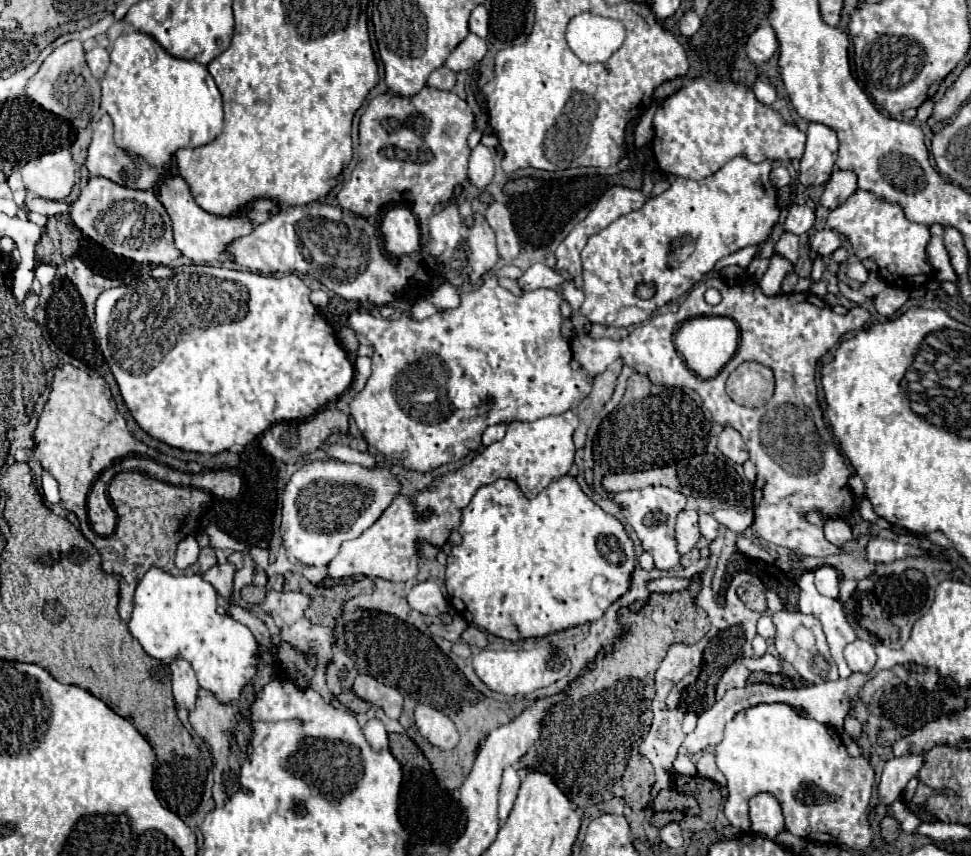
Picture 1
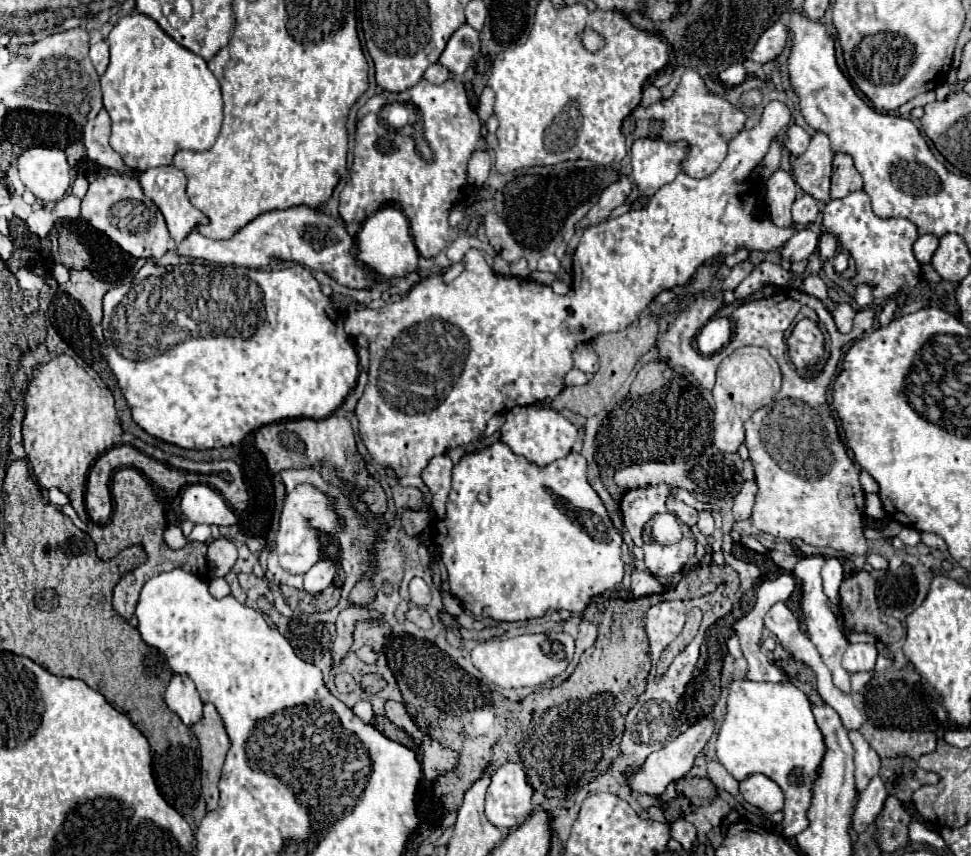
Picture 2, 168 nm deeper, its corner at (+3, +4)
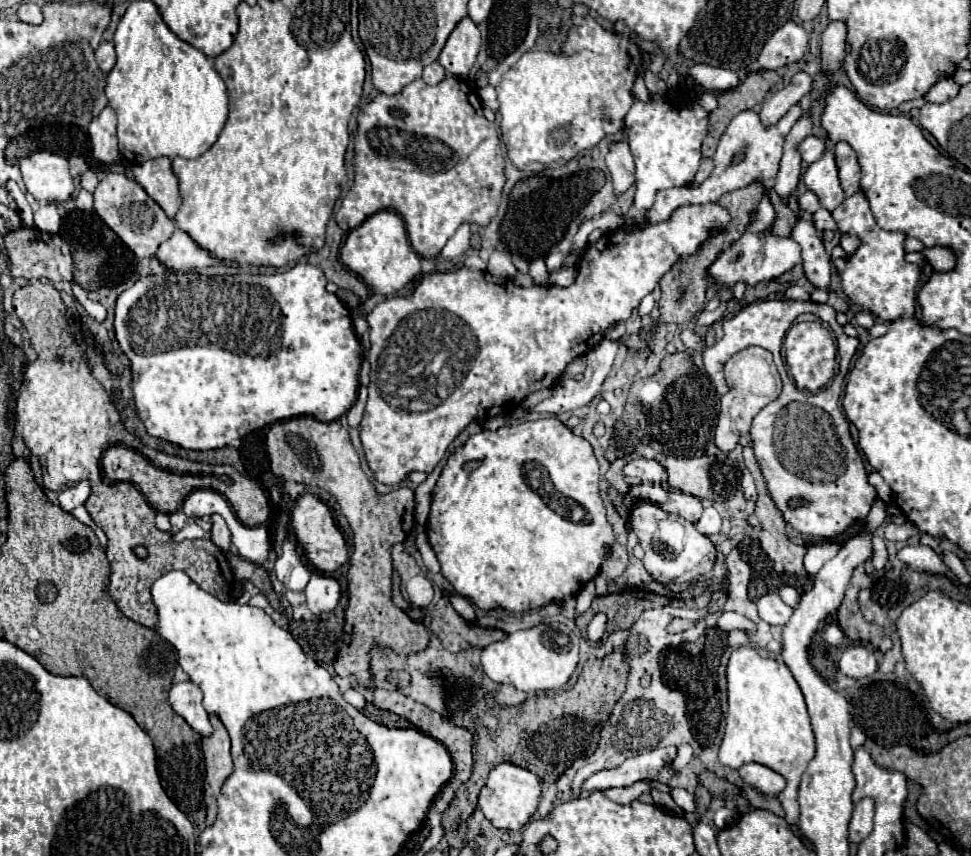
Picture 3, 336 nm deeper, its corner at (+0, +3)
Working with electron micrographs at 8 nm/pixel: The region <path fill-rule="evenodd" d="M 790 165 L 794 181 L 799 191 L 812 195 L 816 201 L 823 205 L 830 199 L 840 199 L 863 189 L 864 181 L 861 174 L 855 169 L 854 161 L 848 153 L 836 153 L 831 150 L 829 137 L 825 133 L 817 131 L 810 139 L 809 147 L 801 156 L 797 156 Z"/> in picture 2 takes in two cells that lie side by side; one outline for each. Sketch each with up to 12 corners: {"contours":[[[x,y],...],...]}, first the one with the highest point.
{"contours":[[[817,131],[790,165],[799,191],[830,199],[829,137]],[[848,153],[832,160],[831,199],[863,189],[864,181]]]}

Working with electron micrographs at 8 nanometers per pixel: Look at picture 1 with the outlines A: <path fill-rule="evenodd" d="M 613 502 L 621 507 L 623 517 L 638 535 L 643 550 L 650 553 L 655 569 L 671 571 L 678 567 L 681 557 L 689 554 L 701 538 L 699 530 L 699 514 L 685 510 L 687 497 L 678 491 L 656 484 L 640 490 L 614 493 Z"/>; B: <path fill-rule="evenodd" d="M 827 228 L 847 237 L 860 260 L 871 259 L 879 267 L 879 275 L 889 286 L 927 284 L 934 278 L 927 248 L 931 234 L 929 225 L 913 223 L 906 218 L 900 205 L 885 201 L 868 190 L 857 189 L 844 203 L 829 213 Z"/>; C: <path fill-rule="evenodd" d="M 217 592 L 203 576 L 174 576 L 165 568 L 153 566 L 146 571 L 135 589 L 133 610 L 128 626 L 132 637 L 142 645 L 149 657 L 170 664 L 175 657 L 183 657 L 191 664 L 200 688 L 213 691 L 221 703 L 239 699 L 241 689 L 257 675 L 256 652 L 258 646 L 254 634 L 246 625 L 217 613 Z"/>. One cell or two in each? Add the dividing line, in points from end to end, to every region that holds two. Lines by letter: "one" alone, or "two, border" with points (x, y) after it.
A: two, border (684, 510), (676, 517), (674, 526), (676, 550), (681, 556)
B: one
C: one

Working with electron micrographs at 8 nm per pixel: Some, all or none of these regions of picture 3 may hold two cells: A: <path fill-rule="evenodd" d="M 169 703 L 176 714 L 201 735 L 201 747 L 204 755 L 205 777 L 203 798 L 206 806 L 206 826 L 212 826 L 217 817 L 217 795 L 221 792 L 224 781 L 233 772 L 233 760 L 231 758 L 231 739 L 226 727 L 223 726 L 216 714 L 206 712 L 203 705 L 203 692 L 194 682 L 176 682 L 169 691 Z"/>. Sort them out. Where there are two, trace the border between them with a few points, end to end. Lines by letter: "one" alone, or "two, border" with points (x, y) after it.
A: two, border (209, 713), (208, 721), (211, 724), (212, 731), (210, 734), (201, 737)

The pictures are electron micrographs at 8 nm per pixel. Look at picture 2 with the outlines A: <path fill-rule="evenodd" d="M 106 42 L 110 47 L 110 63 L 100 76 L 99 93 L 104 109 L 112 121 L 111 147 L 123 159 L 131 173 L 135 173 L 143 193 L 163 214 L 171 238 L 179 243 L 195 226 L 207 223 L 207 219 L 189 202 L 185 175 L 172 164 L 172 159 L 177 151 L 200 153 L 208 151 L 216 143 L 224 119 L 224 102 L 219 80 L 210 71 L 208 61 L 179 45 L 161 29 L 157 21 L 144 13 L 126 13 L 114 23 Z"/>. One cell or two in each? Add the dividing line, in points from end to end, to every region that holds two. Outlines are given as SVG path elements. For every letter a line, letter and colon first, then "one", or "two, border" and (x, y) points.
A: two, border (172, 164), (154, 166), (135, 173)

